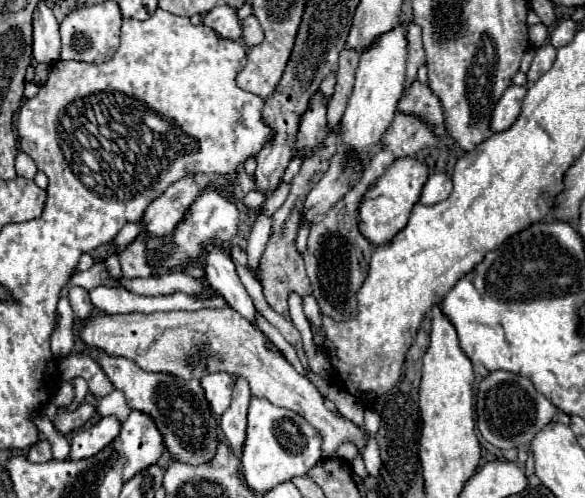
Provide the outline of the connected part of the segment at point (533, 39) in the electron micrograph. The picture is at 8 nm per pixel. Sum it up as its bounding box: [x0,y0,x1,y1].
[528,23,548,49]

